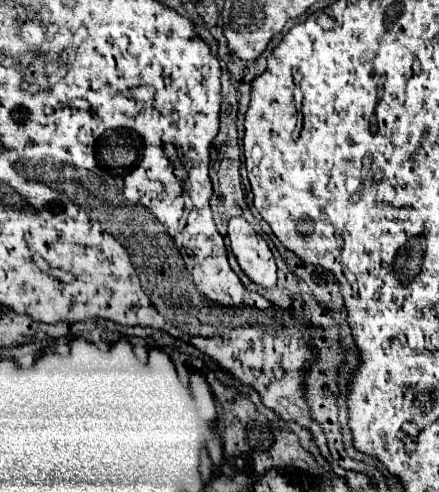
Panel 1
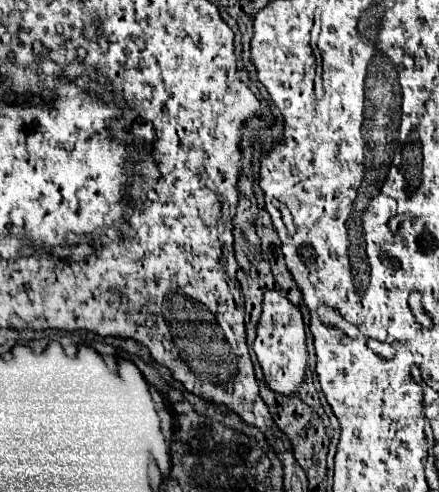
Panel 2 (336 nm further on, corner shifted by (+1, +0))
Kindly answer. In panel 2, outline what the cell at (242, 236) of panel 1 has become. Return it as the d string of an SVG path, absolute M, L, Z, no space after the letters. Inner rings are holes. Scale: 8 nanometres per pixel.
M268 290L264 294L258 336L256 336L252 348L264 370L264 378L266 378L268 386L286 396L294 394L298 384L304 380L304 374L306 374L304 370L306 370L306 362L308 362L304 320L302 320L302 312L276 290Z

